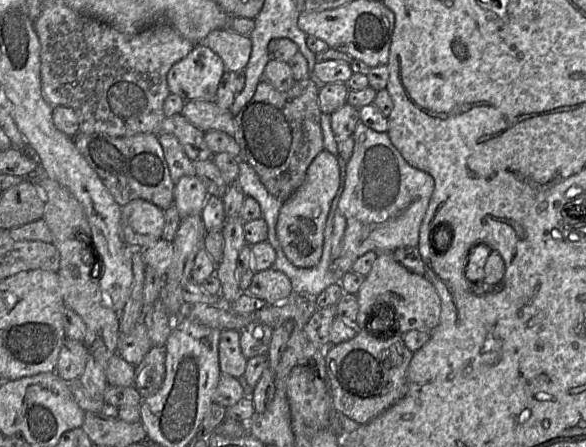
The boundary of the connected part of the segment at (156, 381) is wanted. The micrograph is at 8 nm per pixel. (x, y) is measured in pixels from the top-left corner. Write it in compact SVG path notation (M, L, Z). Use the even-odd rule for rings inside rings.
M153 346L135 366L134 387L142 398L154 395L165 378L165 346Z

